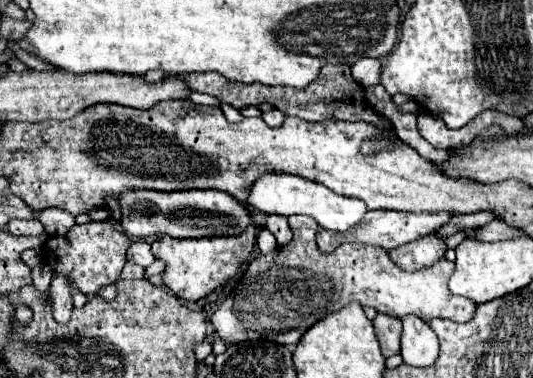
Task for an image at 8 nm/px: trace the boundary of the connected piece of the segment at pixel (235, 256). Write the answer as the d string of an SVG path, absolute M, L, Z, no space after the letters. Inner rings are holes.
M251 224L239 236L225 236L225 238L193 238L193 240L177 240L169 236L161 236L151 244L155 258L167 262L163 272L163 282L169 286L177 296L185 300L199 300L213 292L217 286L223 286L243 262L249 260L251 250L255 246L257 228Z

